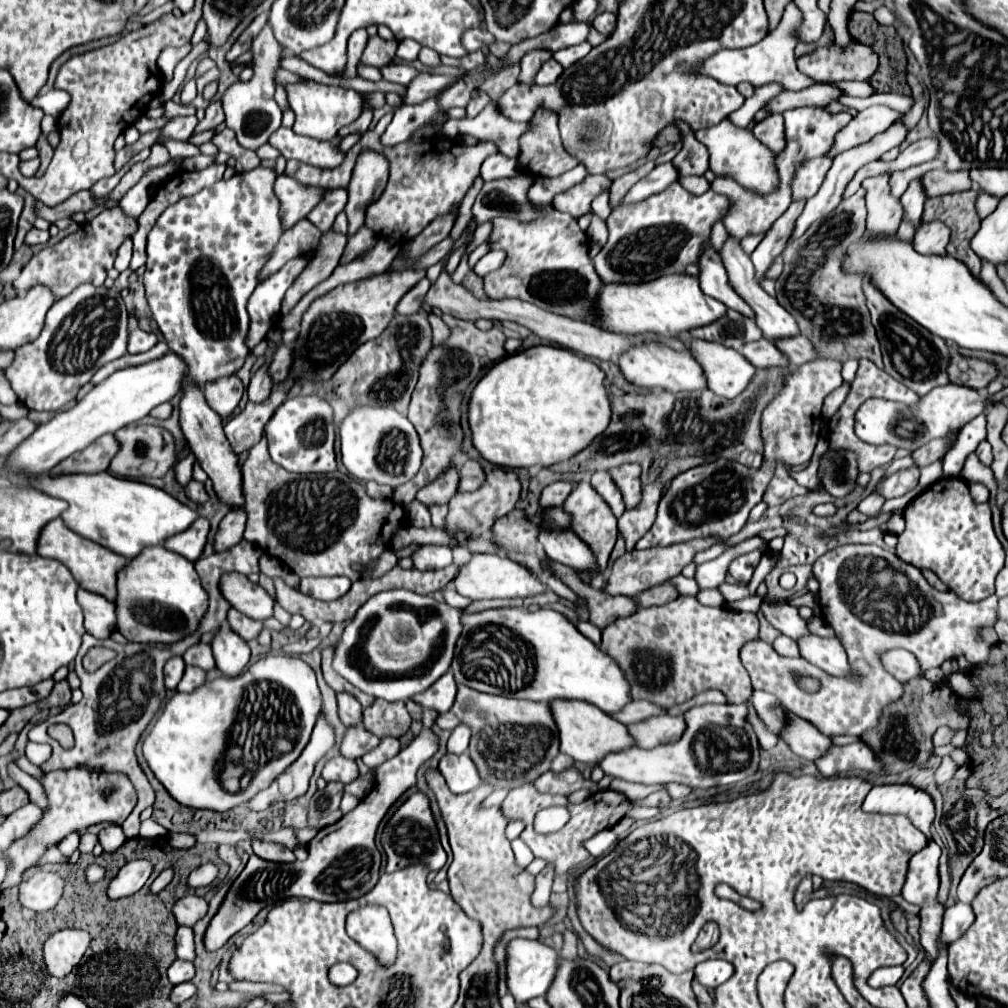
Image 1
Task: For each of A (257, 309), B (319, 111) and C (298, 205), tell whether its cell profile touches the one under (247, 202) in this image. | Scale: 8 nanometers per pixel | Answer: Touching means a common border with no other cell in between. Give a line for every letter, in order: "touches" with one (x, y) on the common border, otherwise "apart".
A: touches (248, 318)
B: apart
C: touches (279, 203)

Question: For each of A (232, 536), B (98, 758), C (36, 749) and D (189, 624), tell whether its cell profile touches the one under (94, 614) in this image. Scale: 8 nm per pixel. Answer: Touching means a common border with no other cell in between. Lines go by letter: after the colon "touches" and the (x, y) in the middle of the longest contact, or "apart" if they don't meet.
A: apart
B: touches (96, 637)
C: apart
D: touches (115, 615)

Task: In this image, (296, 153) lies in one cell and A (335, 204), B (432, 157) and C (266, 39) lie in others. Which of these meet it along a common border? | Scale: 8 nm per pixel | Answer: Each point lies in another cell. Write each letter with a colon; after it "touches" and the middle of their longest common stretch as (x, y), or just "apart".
A: apart
B: touches (318, 166)
C: touches (272, 133)

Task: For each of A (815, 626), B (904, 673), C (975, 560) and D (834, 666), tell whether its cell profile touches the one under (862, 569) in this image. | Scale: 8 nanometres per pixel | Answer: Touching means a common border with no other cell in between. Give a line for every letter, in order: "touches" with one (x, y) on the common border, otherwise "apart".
A: touches (828, 625)
B: touches (904, 649)
C: touches (968, 600)
D: touches (846, 654)

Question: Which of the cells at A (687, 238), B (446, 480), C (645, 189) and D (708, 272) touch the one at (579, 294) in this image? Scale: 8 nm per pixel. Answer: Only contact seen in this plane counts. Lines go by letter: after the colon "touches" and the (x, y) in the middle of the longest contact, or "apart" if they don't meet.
A: touches (596, 271)
B: apart
C: apart
D: apart

